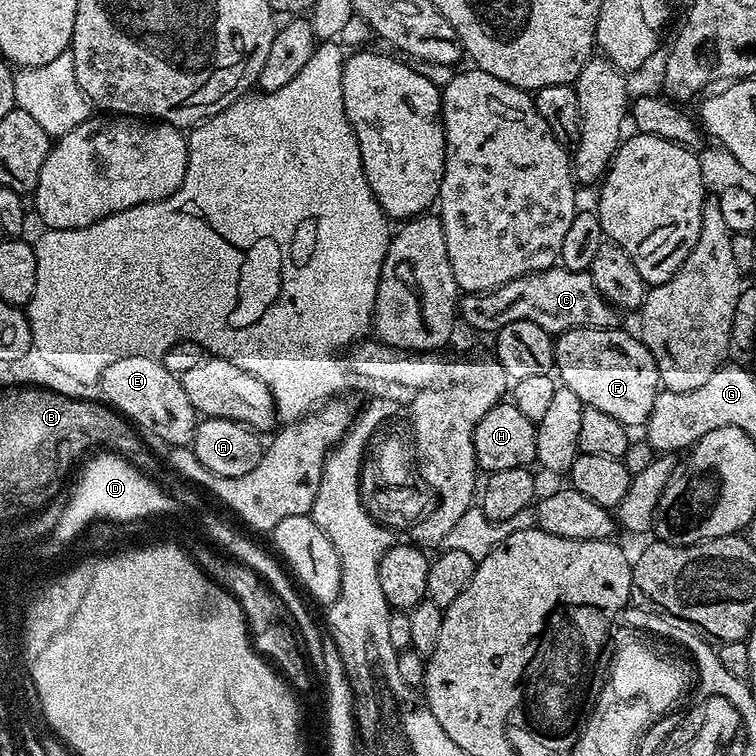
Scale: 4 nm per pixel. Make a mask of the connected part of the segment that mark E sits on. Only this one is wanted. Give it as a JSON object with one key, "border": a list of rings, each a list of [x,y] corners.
{"border":[[[127,356],[118,358],[118,362],[110,362],[110,366],[102,370],[98,391],[117,412],[123,412],[137,429],[145,433],[153,432],[168,446],[188,446],[196,437],[198,413],[195,406],[190,398],[186,398],[186,390],[179,376],[170,374],[170,370],[166,370],[164,363],[155,356]]]}

